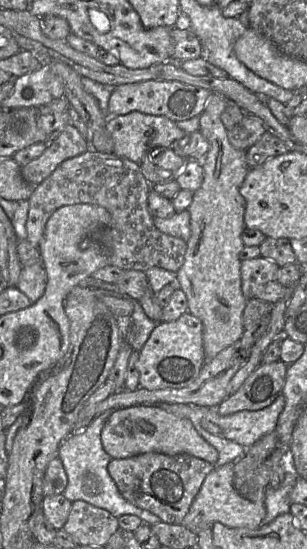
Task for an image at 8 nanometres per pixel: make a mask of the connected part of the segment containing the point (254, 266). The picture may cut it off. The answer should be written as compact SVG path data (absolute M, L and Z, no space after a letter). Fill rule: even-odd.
M255 257L241 261L241 290L246 299L256 297L256 293L266 283L277 281L280 267L275 261Z

